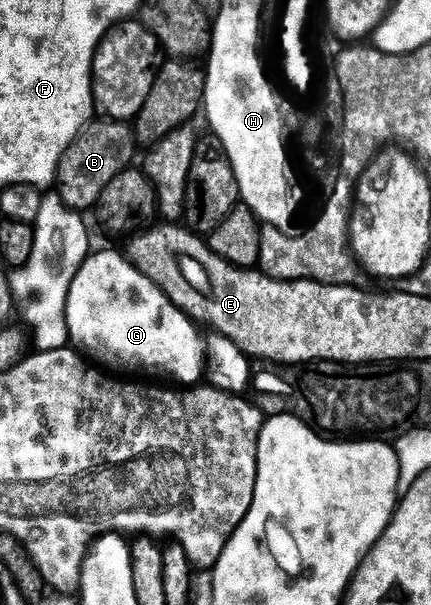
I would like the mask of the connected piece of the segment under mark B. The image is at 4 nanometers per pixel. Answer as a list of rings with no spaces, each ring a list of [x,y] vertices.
[[[97,122],[81,131],[80,136],[60,158],[60,167],[56,171],[55,186],[61,201],[75,212],[84,213],[87,207],[92,209],[99,204],[106,185],[110,185],[114,177],[124,175],[131,168],[128,166],[136,155],[136,147],[138,148],[138,140],[129,124],[127,127],[124,123],[100,122],[104,123]]]

